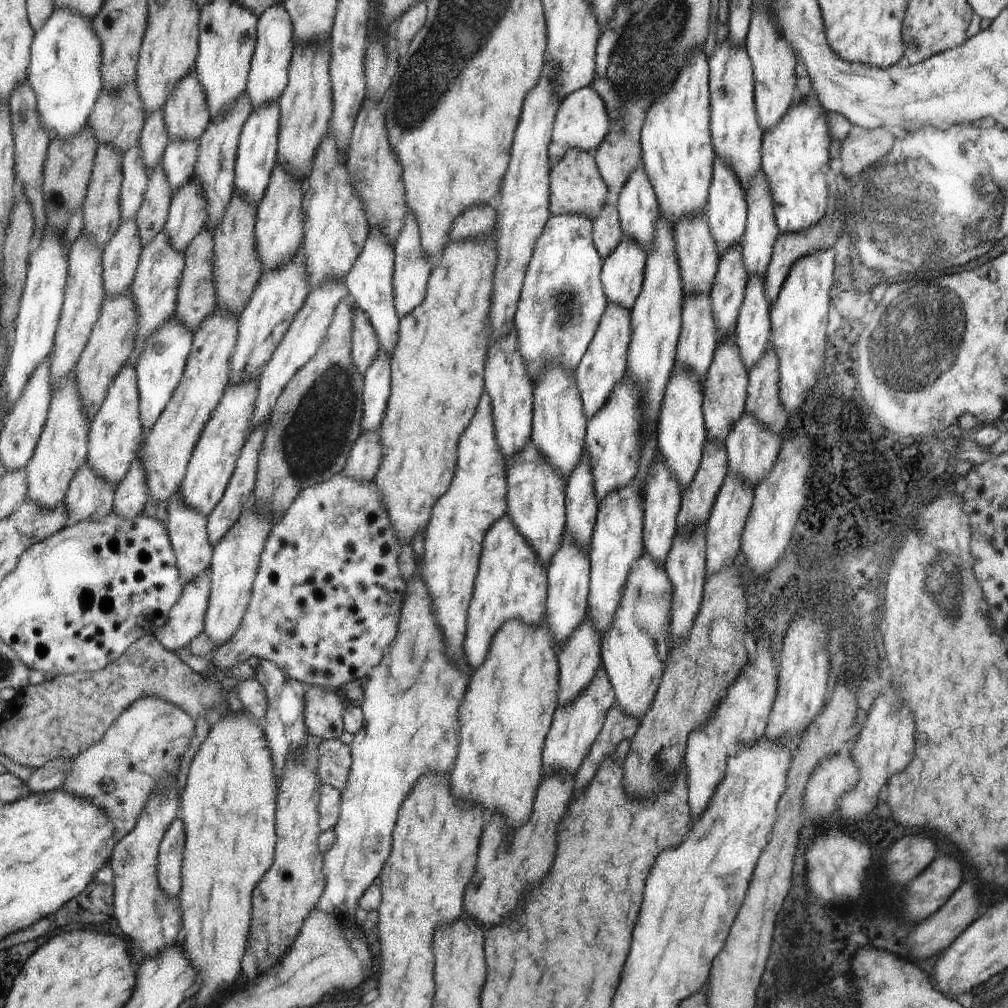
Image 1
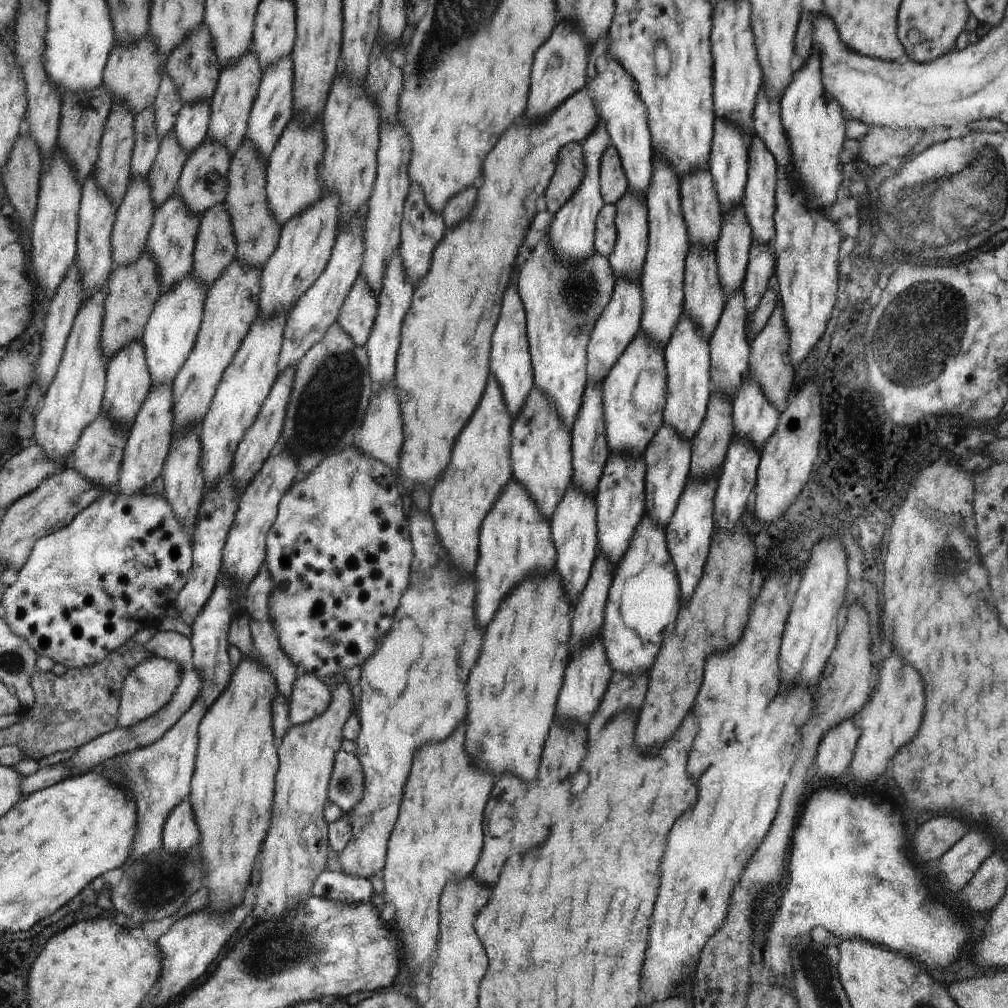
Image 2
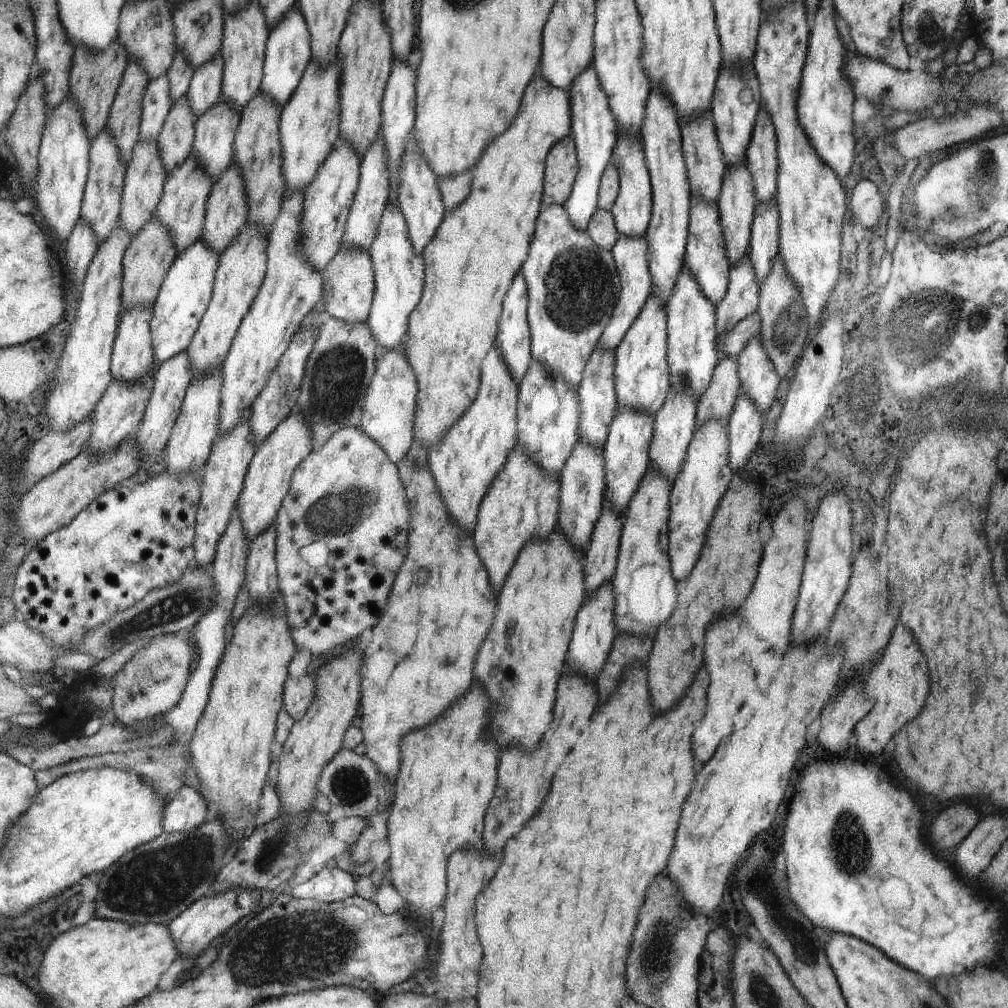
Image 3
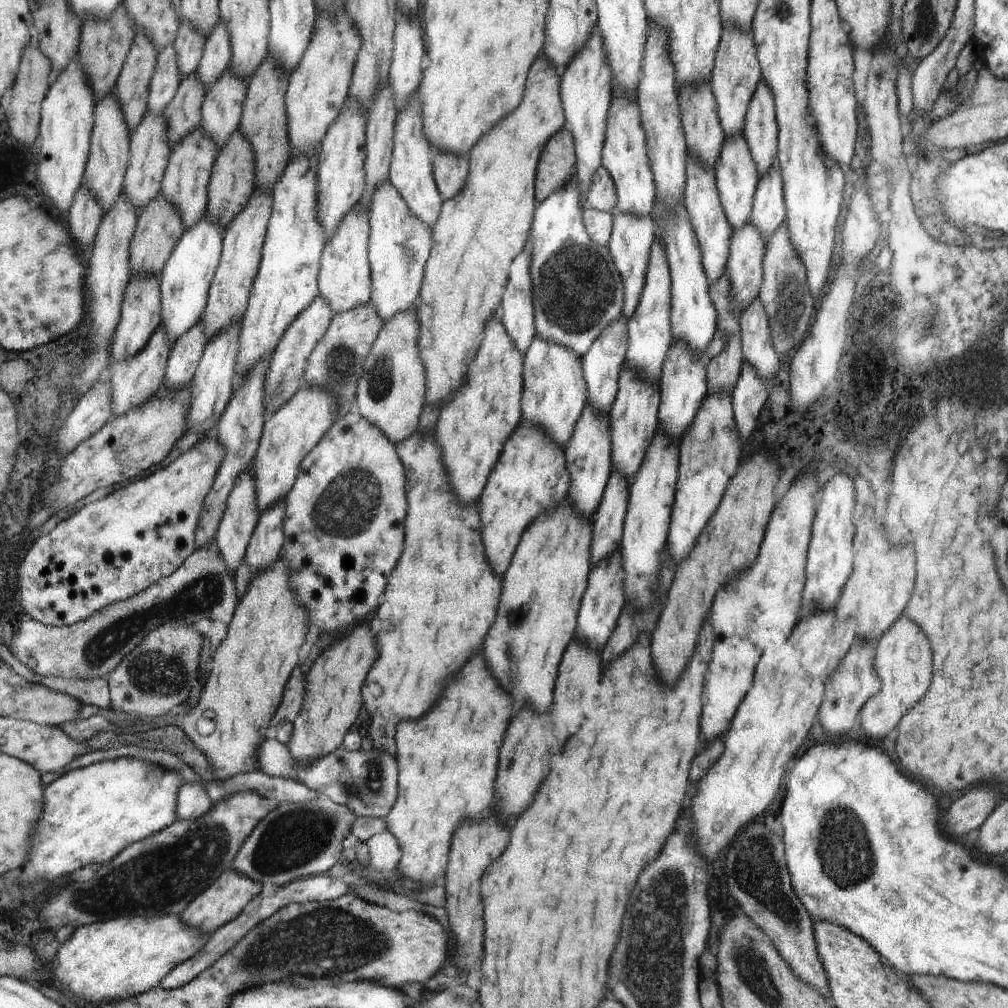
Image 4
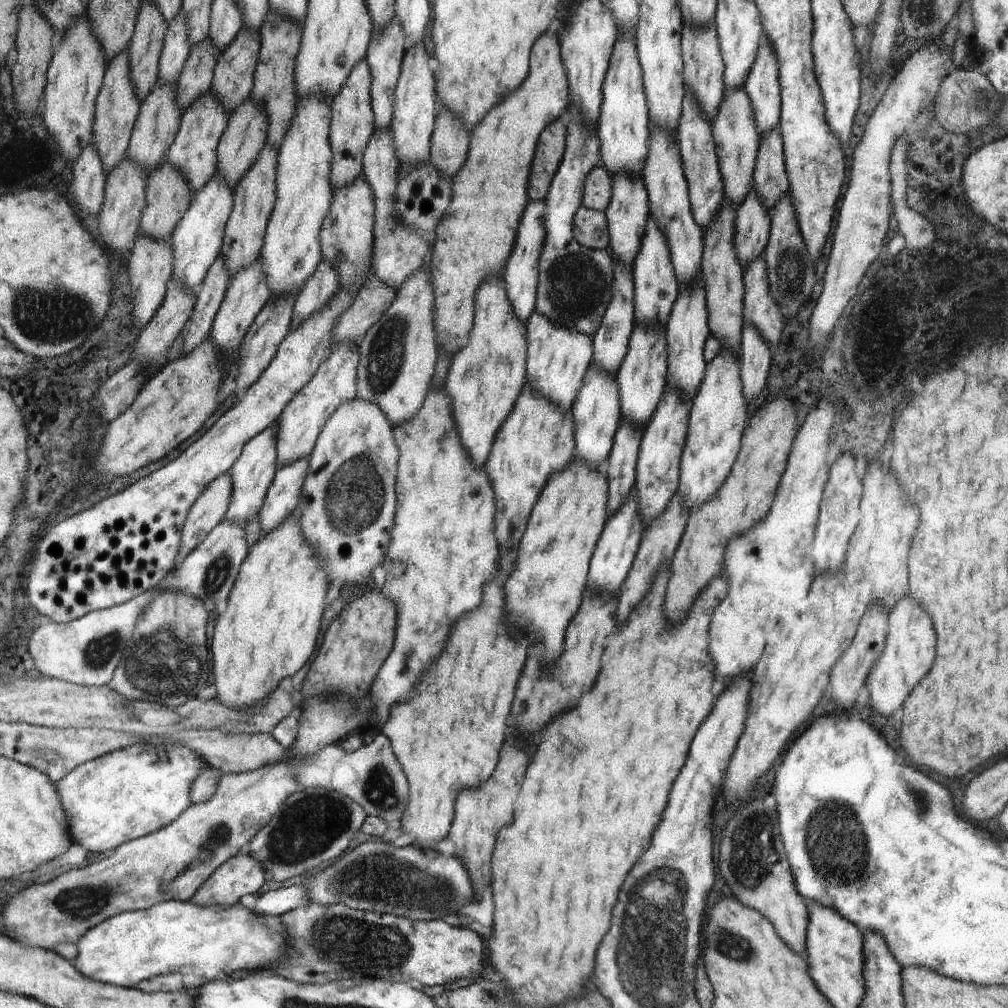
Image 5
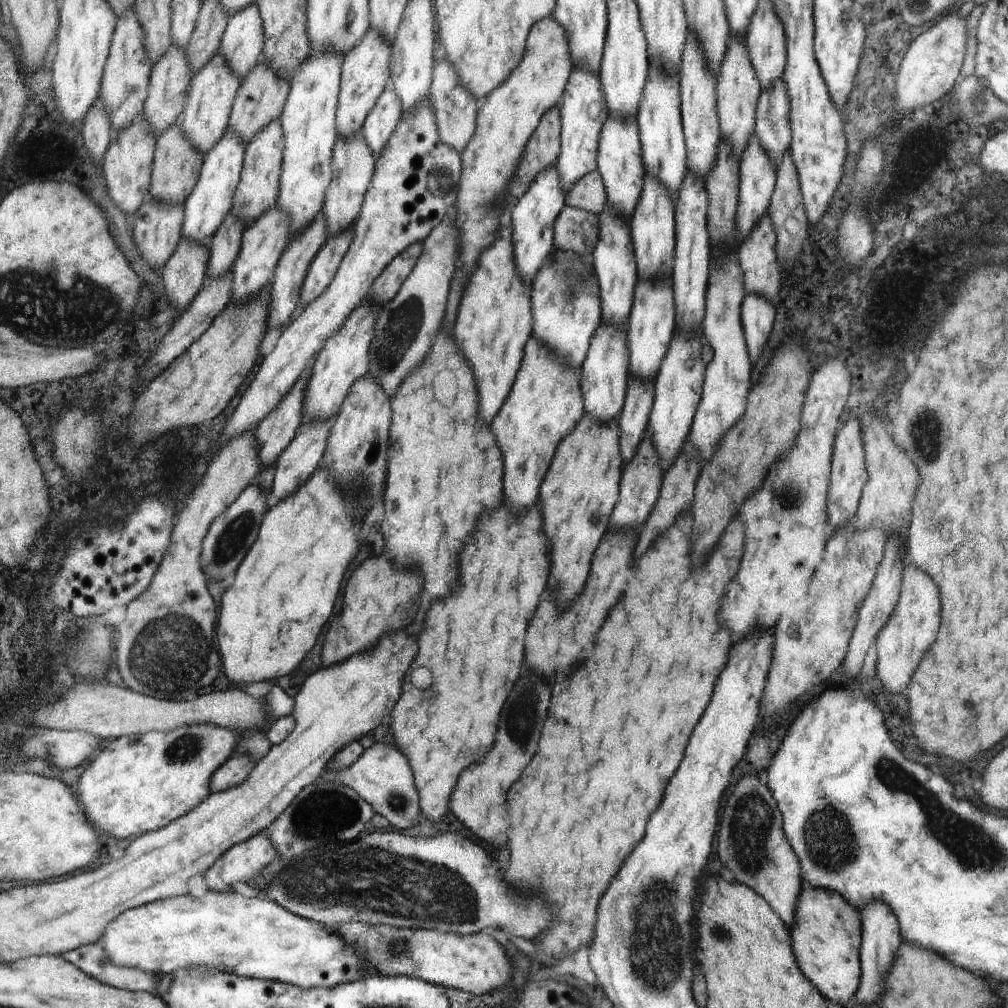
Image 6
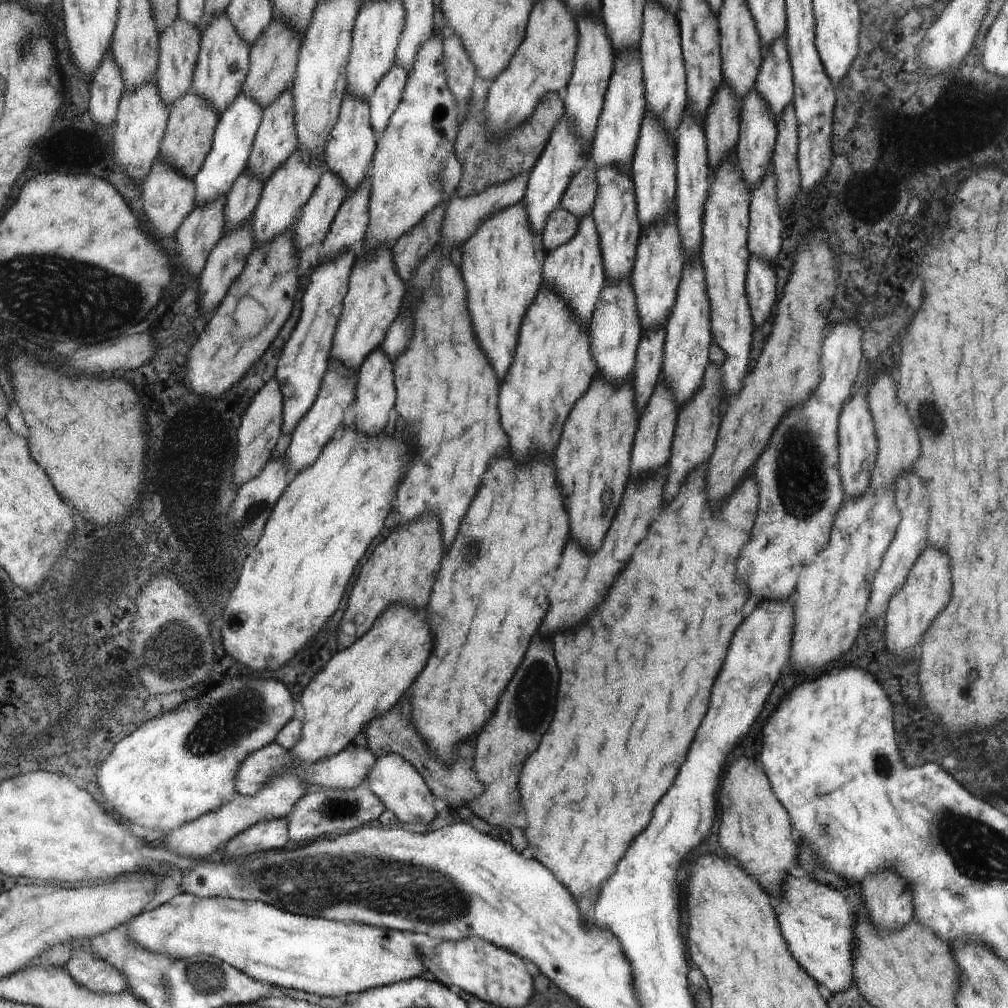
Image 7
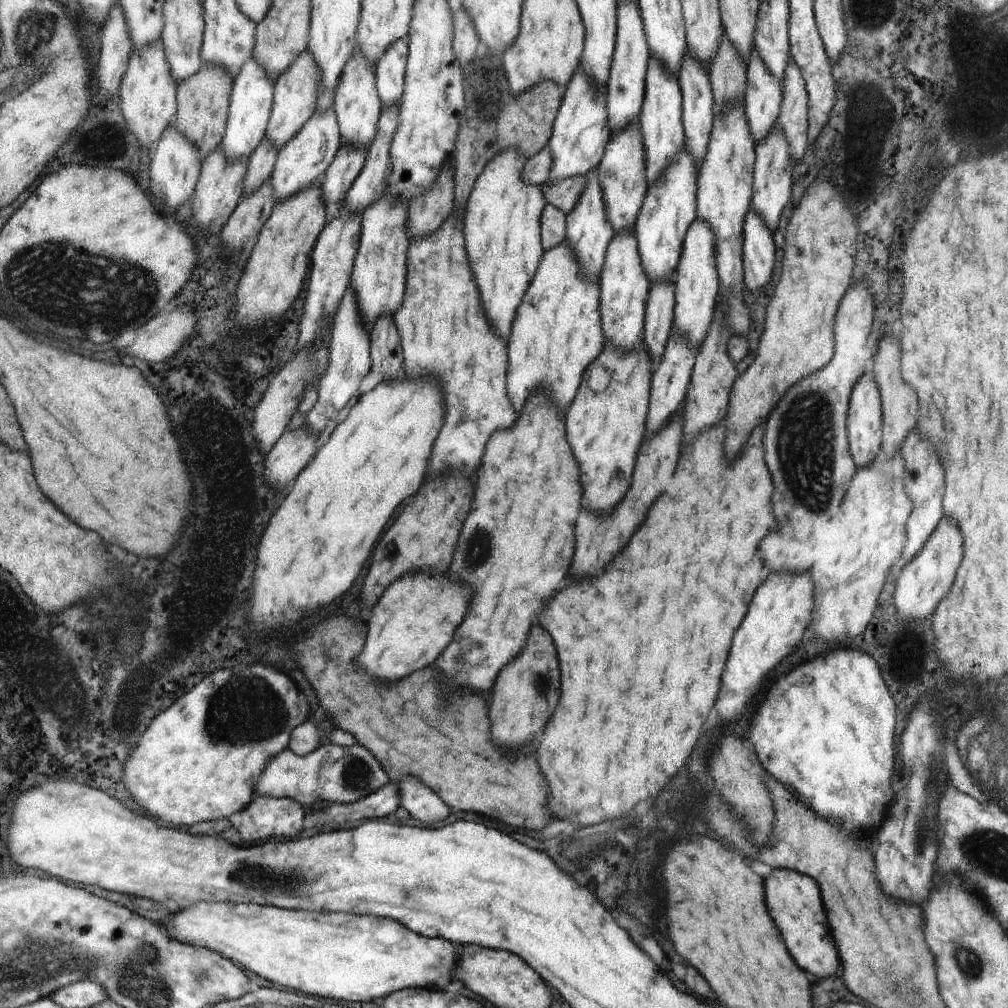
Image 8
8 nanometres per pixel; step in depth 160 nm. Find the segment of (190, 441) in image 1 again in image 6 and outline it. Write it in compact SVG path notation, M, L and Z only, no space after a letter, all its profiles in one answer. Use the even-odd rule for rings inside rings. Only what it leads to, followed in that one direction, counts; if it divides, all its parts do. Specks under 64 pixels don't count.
M280 118L262 128L246 147L244 170L241 171L240 185L236 190L236 200L233 201L232 210L236 211L241 219L248 219L247 224L252 224L262 213L265 213L265 210L276 204L276 198L280 194L284 150L285 135Z

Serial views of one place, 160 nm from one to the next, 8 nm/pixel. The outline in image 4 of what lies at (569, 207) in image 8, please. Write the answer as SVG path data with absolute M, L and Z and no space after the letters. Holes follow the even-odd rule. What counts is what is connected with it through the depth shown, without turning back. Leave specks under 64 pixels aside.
M600 166L593 172L587 191L585 192L585 204L588 207L602 212L613 214L617 206L617 187L613 183L613 177L609 171Z

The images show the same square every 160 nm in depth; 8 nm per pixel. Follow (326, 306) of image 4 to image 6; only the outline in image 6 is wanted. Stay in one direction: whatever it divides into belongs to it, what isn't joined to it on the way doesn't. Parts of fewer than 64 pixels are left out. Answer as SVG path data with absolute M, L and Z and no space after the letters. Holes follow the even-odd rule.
M347 226L331 236L318 251L306 273L299 299L302 304L316 300L336 276L338 267L353 239L353 226Z

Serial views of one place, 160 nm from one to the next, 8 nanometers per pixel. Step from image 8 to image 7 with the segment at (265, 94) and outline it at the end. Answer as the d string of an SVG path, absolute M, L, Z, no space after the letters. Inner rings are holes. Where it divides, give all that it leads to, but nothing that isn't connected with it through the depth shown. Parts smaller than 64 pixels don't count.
M241 93L220 114L220 122L213 136L212 148L204 166L193 178L195 182L195 207L211 203L215 198L226 196L249 164L257 132L262 124L263 108L246 93Z

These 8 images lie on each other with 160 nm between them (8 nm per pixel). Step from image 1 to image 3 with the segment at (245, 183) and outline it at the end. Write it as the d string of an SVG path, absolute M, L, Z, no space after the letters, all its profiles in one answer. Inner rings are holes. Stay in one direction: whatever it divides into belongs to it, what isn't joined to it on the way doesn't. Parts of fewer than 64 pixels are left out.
M295 7L284 19L273 24L268 46L265 47L264 78L260 90L278 104L284 105L300 86L302 75L313 59L310 30L302 12Z

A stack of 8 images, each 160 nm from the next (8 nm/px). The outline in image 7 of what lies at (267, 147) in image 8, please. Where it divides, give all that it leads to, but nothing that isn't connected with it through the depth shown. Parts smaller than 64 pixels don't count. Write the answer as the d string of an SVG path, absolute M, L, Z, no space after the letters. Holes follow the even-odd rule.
M242 171L238 180L228 191L225 200L225 216L227 224L224 231L235 229L244 221L250 220L263 191L263 182L256 173Z

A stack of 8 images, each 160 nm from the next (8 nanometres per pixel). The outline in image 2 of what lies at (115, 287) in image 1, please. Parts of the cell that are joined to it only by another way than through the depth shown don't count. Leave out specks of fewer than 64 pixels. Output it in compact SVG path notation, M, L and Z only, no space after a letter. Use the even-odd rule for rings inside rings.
M132 177L125 198L117 208L116 224L112 234L114 265L133 263L146 251L149 232L152 230L156 213L154 196L151 195L151 188L146 180L147 178Z

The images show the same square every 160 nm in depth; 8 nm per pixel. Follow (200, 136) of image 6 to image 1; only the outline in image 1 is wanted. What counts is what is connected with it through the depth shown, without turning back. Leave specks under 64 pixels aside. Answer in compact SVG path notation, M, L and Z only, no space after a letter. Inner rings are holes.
M164 230L157 232L154 238L142 250L140 264L136 270L136 278L128 288L135 300L137 313L139 314L137 348L128 363L128 365L132 365L134 368L136 368L137 354L142 350L141 346L145 343L147 336L152 331L156 331L158 327L161 327L162 323L169 321L169 318L175 314L178 292L186 268L185 254L185 251L179 251L169 243L169 236Z

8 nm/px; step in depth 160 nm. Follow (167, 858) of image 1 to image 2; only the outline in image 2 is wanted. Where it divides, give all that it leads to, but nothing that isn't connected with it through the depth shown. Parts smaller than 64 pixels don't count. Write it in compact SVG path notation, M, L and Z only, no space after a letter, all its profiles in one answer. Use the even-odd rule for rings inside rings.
M188 798L182 800L168 816L162 836L164 837L161 842L162 846L171 853L188 850L200 838L193 806Z

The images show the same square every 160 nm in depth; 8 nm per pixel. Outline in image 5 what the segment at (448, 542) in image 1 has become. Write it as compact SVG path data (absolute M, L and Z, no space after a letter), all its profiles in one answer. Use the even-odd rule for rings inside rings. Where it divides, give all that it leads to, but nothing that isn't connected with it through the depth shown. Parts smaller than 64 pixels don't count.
M490 276L478 292L478 316L474 318L474 332L452 358L446 388L458 404L458 424L462 424L462 440L474 452L478 464L486 462L494 436L502 426L514 402L521 393L526 378L526 326L512 310L506 290L498 276Z

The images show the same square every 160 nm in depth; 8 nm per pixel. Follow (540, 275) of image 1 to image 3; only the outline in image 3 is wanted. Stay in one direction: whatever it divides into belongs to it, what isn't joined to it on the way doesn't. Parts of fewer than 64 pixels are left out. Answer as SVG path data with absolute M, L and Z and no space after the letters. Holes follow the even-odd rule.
M590 65L586 67L576 82L569 88L572 101L572 131L571 135L577 145L577 159L580 162L580 170L577 172L576 182L573 184L572 194L564 204L567 215L575 227L586 231L590 219L597 208L597 196L600 194L601 179L610 162L612 162L613 150L617 146L618 124L614 112L610 108L609 99L602 88L597 75L597 70Z

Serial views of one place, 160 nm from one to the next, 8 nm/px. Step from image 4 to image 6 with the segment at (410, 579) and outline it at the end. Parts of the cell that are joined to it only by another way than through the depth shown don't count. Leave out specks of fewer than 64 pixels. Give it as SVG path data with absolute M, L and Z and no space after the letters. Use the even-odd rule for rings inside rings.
M452 326L448 328L440 328L438 336L434 336L434 352L430 352L430 356L426 356L426 360L422 360L422 364L418 365L402 382L398 390L390 398L392 404L392 426L390 426L390 440L388 440L388 480L386 480L386 518L382 522L382 534L388 546L388 552L394 560L398 560L400 564L418 564L422 568L422 572L426 572L426 604L422 604L422 616L418 616L416 622L422 622L428 606L432 600L448 596L448 592L452 588L456 588L458 584L458 554L464 548L464 544L470 540L476 520L484 510L494 510L500 502L502 502L502 452L496 446L495 434L491 431L490 426L486 426L480 418L478 418L478 392L476 392L476 382L474 382L474 374L472 368L468 366L468 362L464 360L464 356L458 352L454 338L452 338Z

